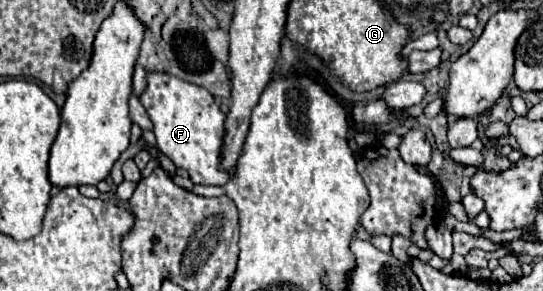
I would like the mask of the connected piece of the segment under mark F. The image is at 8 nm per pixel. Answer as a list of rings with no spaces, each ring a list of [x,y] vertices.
[[[148,73],[148,87],[140,101],[154,123],[158,149],[170,157],[176,167],[186,169],[194,183],[224,185],[230,179],[230,173],[220,169],[226,115],[214,103],[210,91],[166,73]]]

